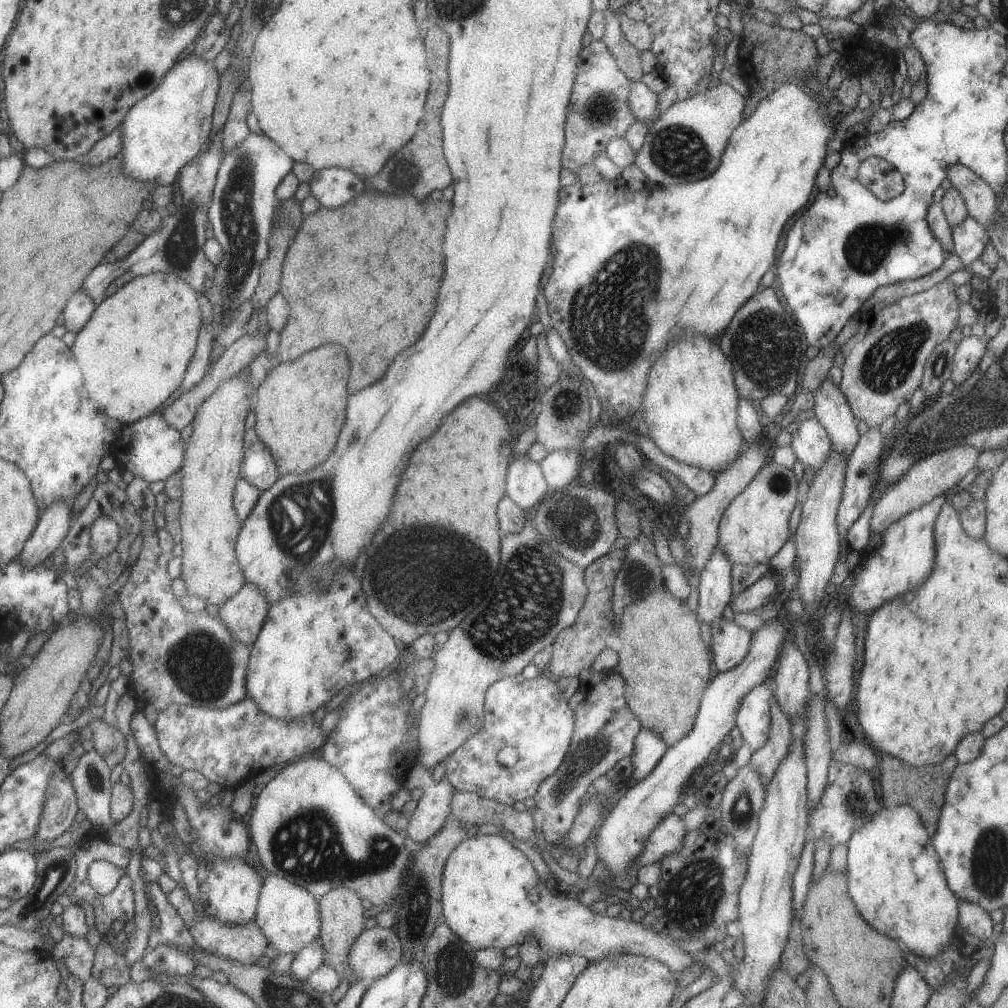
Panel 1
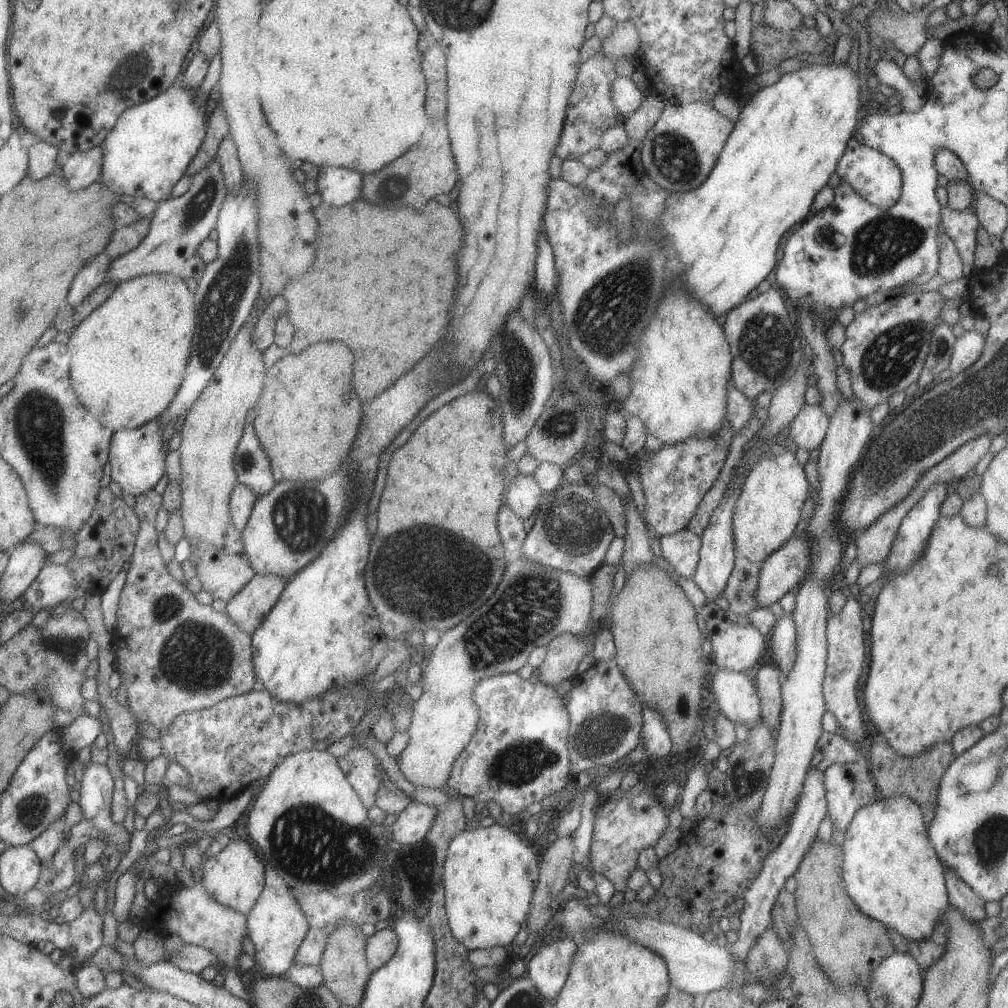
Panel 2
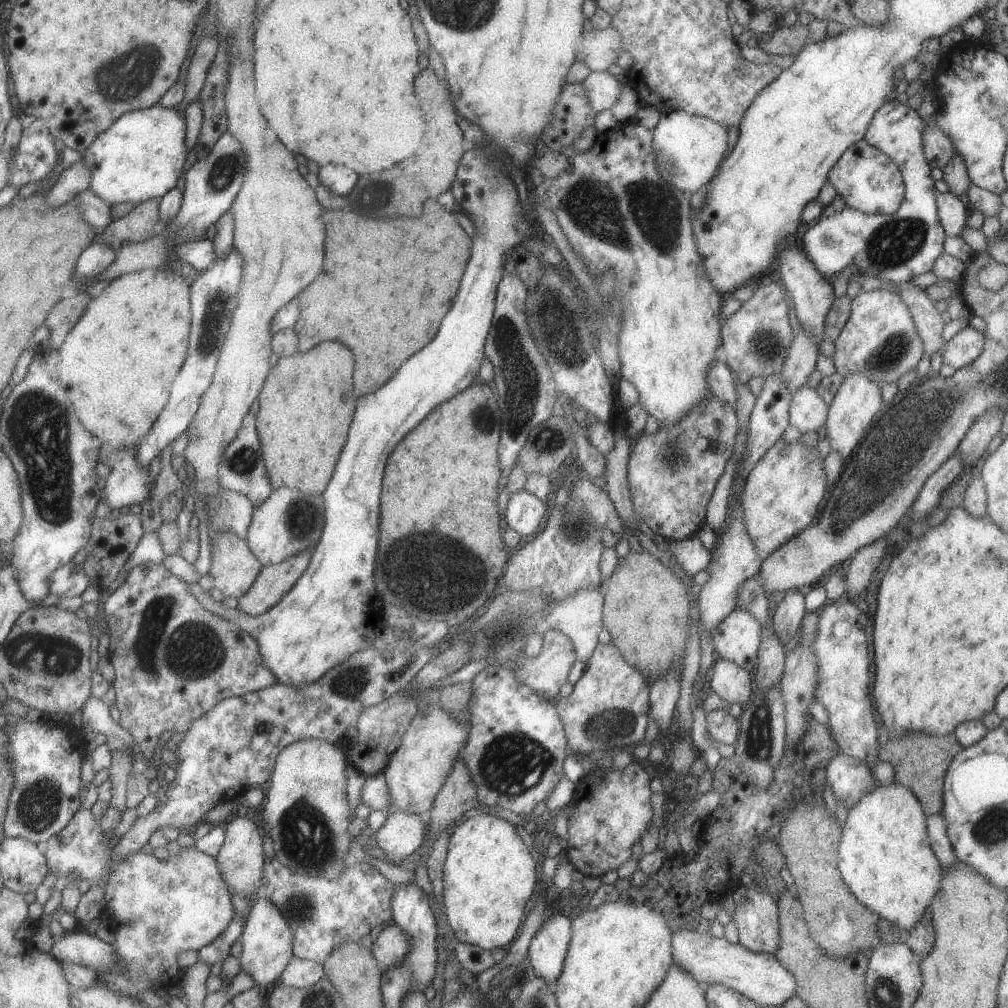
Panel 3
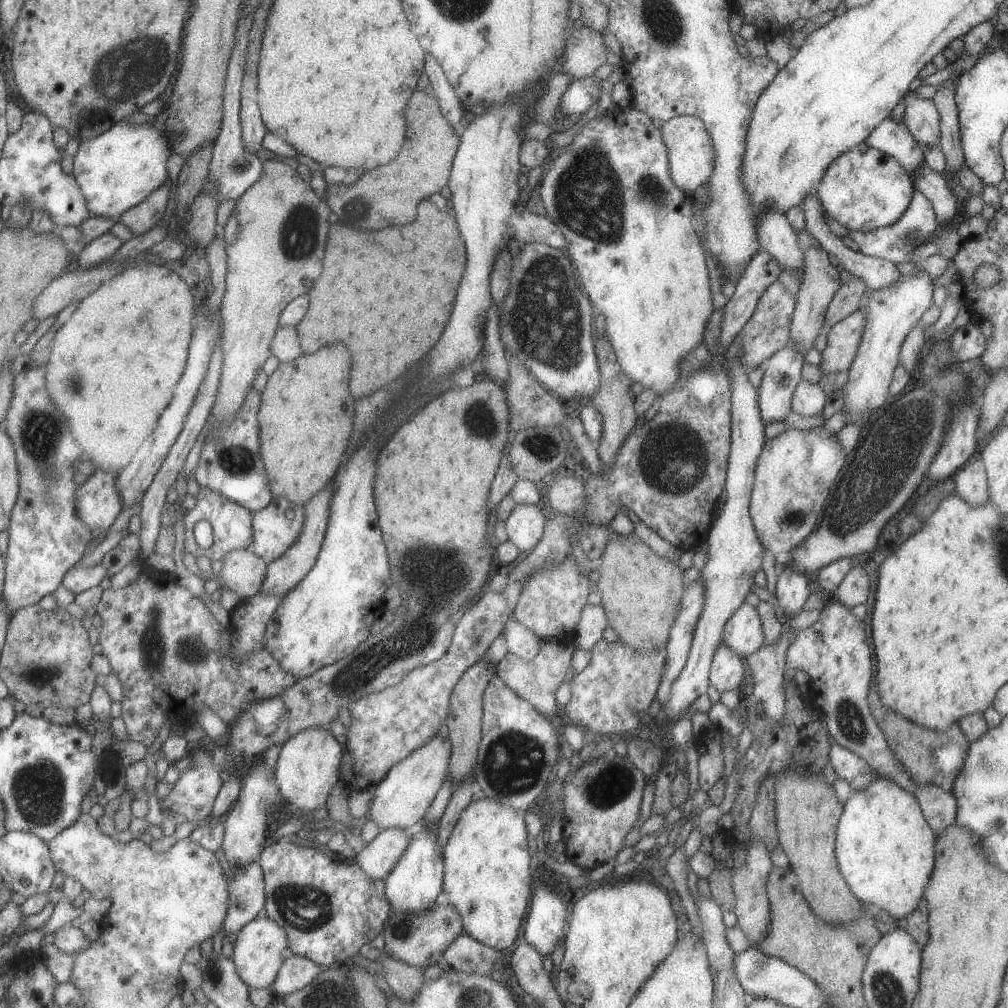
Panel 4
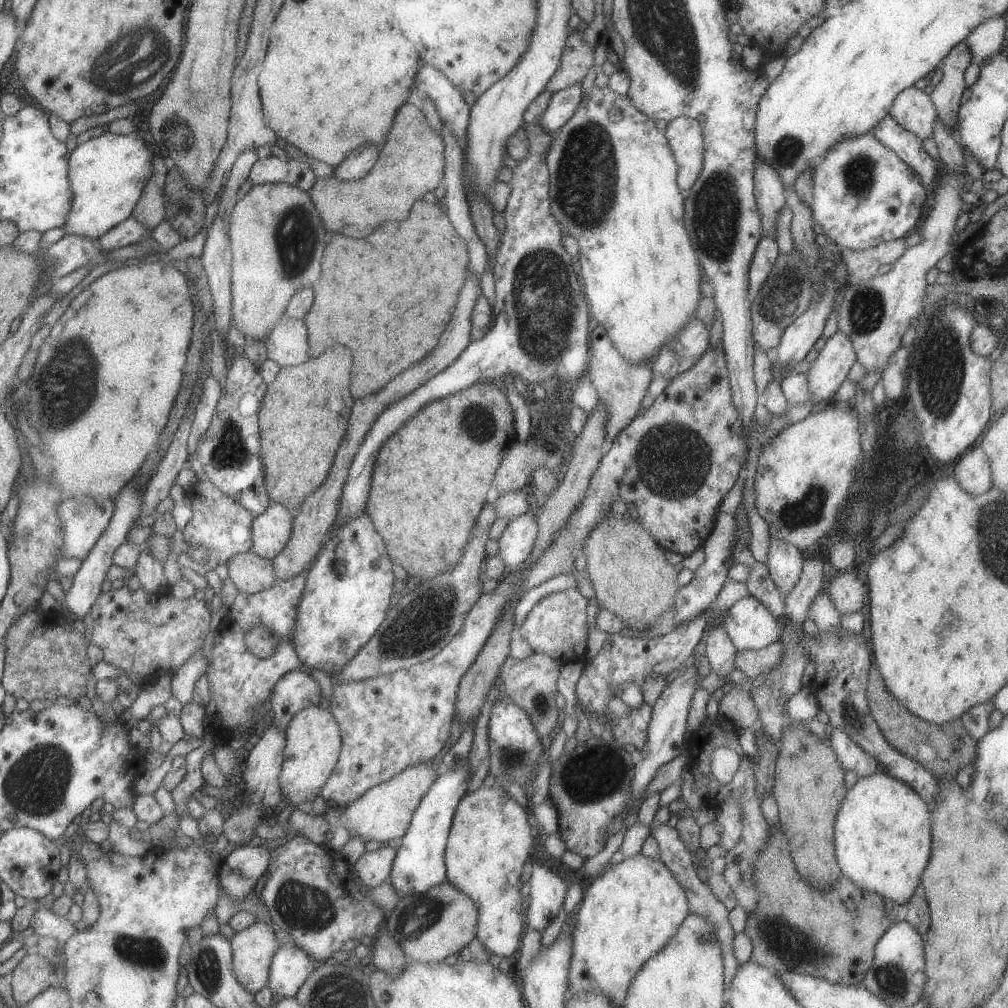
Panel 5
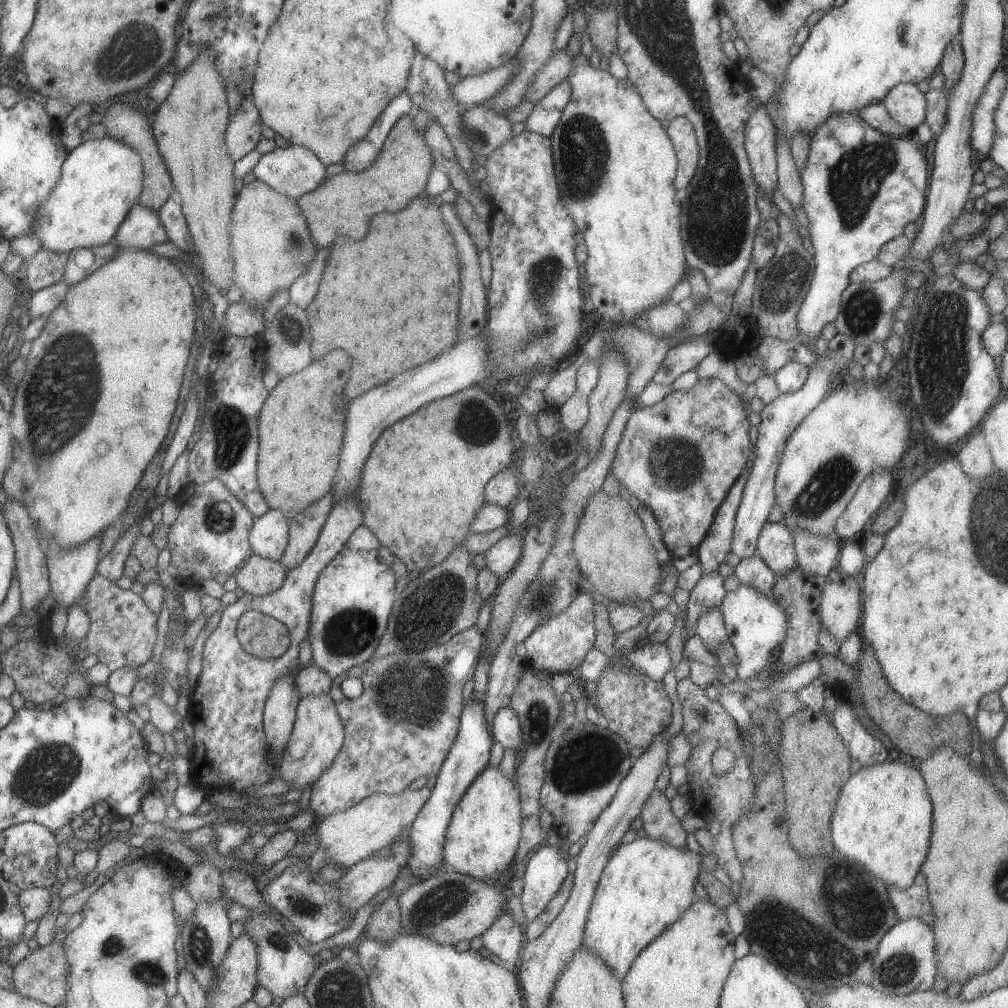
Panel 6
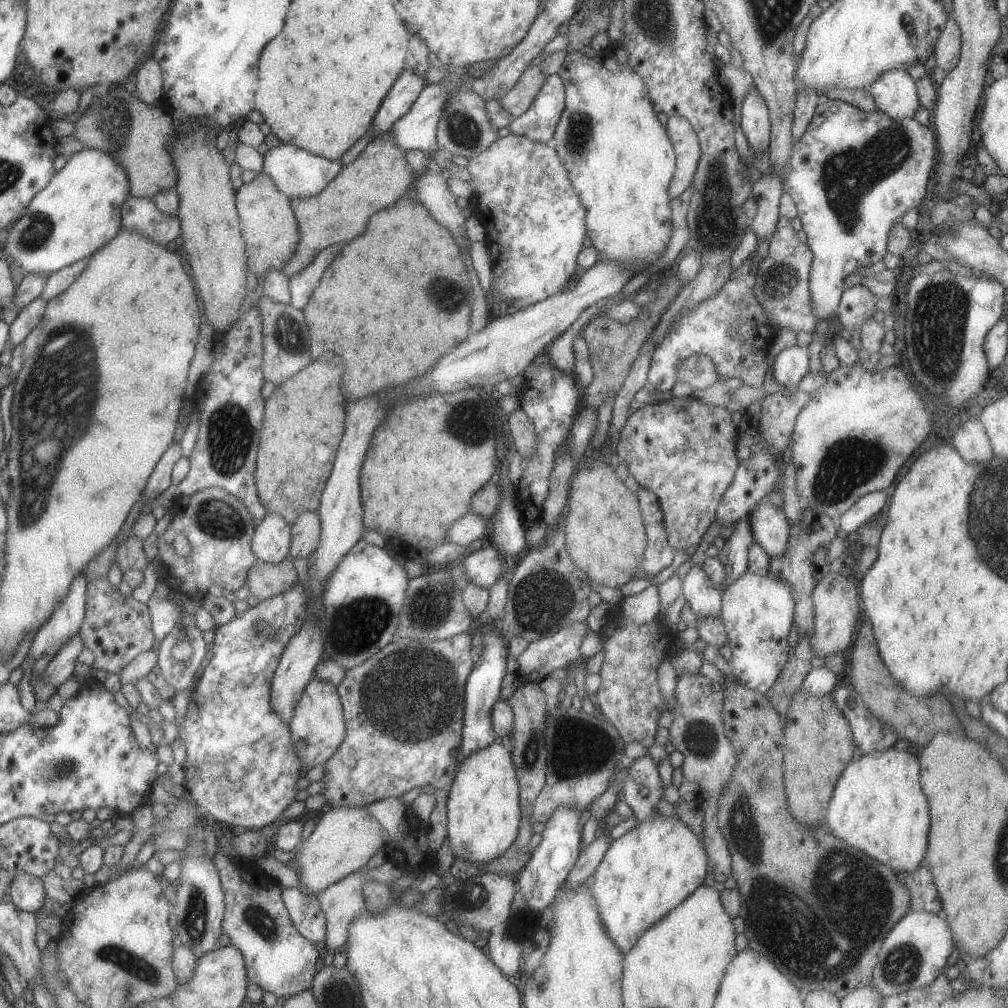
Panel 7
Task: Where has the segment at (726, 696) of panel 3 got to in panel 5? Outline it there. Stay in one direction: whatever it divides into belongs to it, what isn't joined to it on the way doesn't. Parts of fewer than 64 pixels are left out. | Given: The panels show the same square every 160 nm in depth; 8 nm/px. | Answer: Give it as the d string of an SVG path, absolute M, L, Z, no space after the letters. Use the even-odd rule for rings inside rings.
M723 626L710 628L705 636L704 654L708 658L710 670L717 676L728 678L728 674L735 669L735 653L738 650L733 646Z

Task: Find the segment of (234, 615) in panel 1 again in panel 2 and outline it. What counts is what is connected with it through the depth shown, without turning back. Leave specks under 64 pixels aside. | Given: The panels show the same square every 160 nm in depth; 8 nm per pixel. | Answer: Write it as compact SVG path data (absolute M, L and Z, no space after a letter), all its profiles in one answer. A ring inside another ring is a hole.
M255 574L233 598L226 601L225 614L243 632L252 635L277 602L285 584L284 578Z

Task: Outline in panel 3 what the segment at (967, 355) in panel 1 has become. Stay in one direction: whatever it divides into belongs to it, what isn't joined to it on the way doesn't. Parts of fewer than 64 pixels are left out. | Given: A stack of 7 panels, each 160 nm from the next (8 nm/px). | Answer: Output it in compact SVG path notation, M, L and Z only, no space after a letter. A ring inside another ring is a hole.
M966 325L945 342L942 362L955 369L971 364L981 354L983 345L983 332Z

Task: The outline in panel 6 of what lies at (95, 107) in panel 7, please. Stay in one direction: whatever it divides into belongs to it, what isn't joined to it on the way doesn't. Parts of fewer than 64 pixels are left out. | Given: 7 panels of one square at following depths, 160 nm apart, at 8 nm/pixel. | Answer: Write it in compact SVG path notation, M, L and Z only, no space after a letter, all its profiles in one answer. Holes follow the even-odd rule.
M118 102L114 106L103 106L99 111L104 116L100 122L106 128L107 136L114 137L130 146L140 156L142 162L142 191L138 204L157 213L161 205L173 194L172 180L161 158L151 131L151 118L145 110L138 110L130 103Z

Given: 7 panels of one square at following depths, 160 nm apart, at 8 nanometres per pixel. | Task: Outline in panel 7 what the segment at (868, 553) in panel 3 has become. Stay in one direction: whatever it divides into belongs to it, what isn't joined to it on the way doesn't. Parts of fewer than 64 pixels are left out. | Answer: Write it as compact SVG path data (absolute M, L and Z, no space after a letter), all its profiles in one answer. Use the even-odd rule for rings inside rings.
M828 572L815 585L811 598L814 608L814 633L810 646L813 656L824 658L835 652L843 652L854 640L859 626L859 598L857 581L846 573Z

